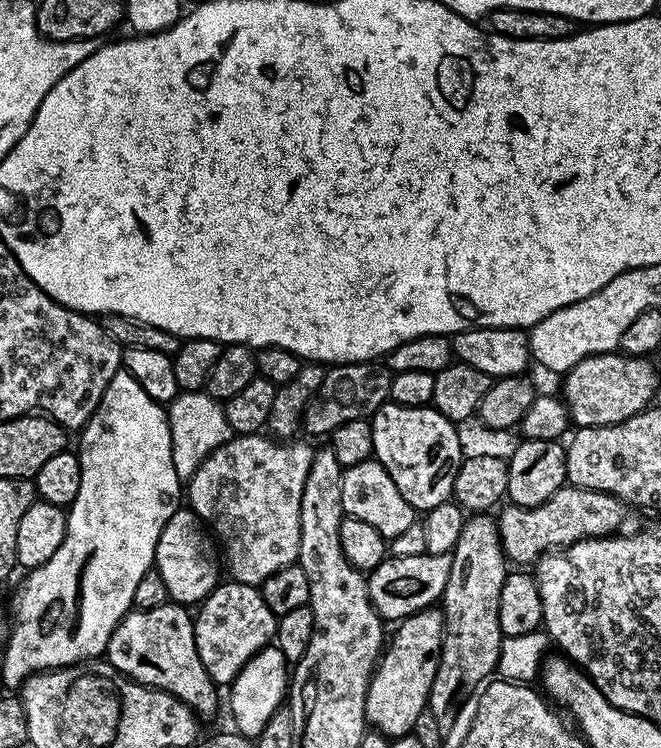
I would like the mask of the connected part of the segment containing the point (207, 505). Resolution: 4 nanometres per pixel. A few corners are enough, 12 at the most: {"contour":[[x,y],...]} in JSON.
{"contour":[[233,435],[187,481],[231,579],[300,559],[313,445]]}

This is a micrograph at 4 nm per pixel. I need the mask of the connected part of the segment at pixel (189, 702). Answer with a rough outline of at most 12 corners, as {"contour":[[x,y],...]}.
{"contour":[[169,602],[129,611],[106,659],[205,718],[218,688],[194,616]]}

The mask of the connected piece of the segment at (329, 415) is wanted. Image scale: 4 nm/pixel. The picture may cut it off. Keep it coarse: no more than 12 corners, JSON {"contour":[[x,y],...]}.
{"contour":[[376,362],[334,364],[304,408],[303,431],[327,437],[389,399]]}

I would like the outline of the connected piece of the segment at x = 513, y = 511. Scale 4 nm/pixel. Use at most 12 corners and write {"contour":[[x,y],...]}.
{"contour":[[571,486],[533,508],[499,509],[516,566],[615,533],[629,505]]}

